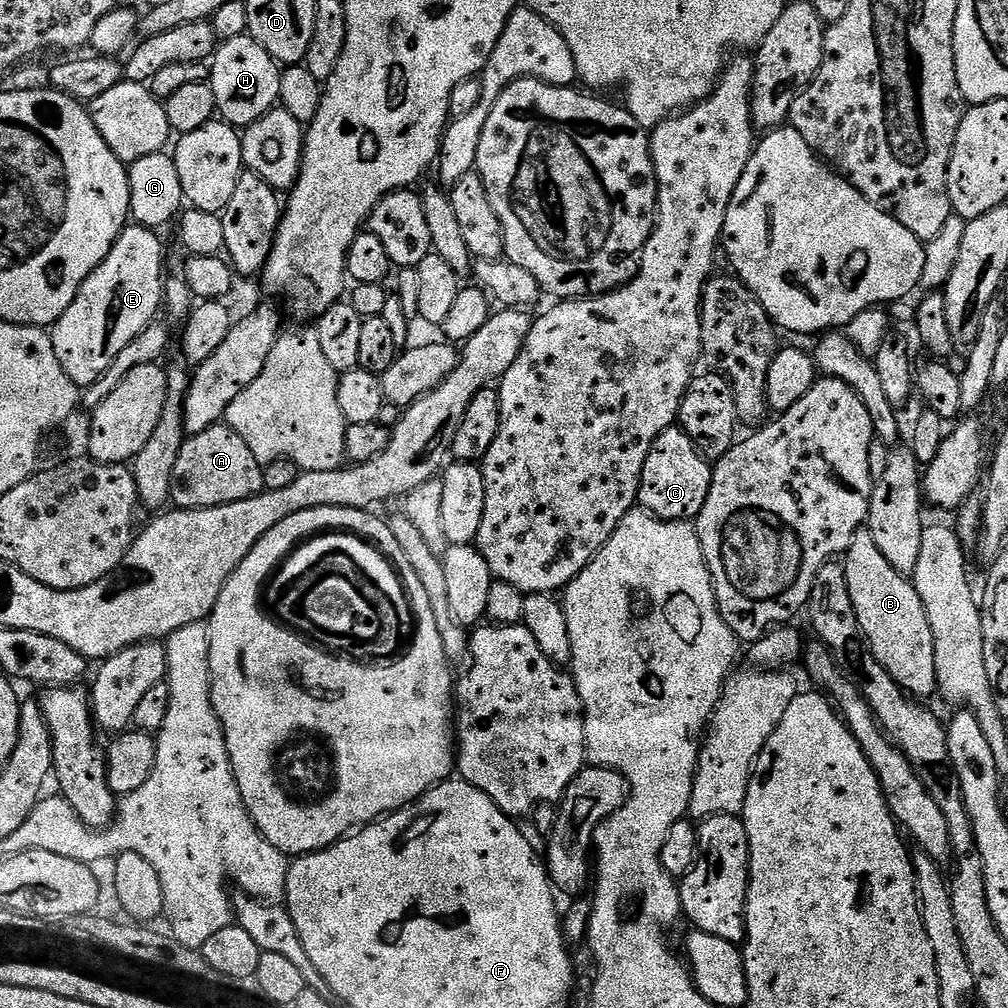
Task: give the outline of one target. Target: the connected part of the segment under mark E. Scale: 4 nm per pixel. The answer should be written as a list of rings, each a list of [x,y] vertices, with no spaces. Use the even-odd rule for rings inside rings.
[[[139,226],[125,227],[120,237],[114,242],[110,254],[101,264],[82,282],[74,302],[62,315],[56,319],[56,323],[51,325],[50,335],[54,342],[54,354],[58,354],[58,362],[62,362],[62,370],[70,374],[72,381],[81,388],[89,388],[102,374],[106,374],[106,369],[110,367],[110,362],[122,354],[122,349],[130,346],[146,326],[157,323],[159,312],[162,312],[164,302],[164,248],[160,245],[160,240],[155,231],[150,228]]]

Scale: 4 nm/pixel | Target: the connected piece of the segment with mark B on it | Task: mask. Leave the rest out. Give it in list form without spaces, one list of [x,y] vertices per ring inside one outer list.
[[[861,530],[854,534],[848,551],[842,557],[846,570],[846,586],[850,586],[850,599],[854,602],[854,614],[858,614],[860,635],[878,662],[913,698],[936,696],[936,667],[934,666],[934,634],[930,622],[926,622],[926,606],[918,598],[918,590],[909,577],[900,576],[890,562],[886,562],[882,550],[874,538]]]

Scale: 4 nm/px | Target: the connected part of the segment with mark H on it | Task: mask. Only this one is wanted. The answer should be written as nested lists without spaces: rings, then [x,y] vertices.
[[[245,34],[223,41],[210,61],[210,83],[219,119],[237,130],[248,128],[262,118],[280,99],[281,65],[258,42]]]

